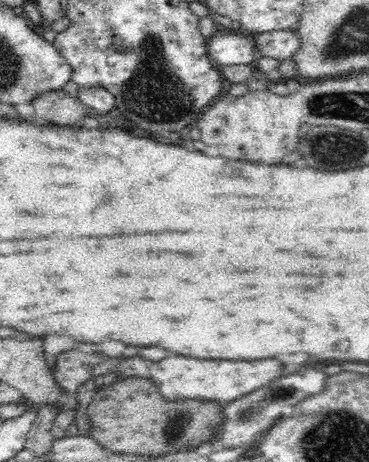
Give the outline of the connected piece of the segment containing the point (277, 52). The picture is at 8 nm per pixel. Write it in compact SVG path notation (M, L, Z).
M294 28L253 34L253 39L256 42L259 58L268 57L278 62L292 57L302 43L302 38L298 36Z

